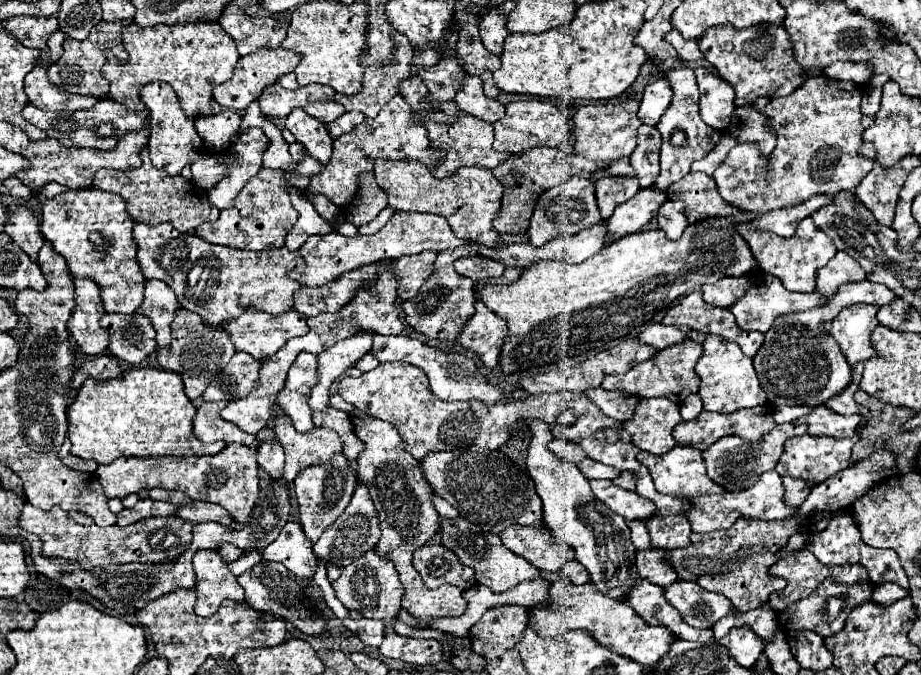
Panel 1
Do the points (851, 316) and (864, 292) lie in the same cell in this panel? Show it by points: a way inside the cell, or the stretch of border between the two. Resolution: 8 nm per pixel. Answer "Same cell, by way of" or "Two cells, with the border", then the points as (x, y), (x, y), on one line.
Two cells, with the border (852, 366), (846, 361), (840, 346), (828, 333), (828, 325), (844, 307), (855, 304), (868, 304), (879, 308)

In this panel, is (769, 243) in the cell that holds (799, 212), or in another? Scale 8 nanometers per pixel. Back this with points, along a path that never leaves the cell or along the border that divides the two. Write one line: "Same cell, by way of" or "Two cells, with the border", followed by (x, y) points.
Two cells, with the border (749, 221), (749, 226), (752, 229), (772, 232), (780, 237), (791, 237), (795, 234), (798, 223), (802, 219), (809, 218)

